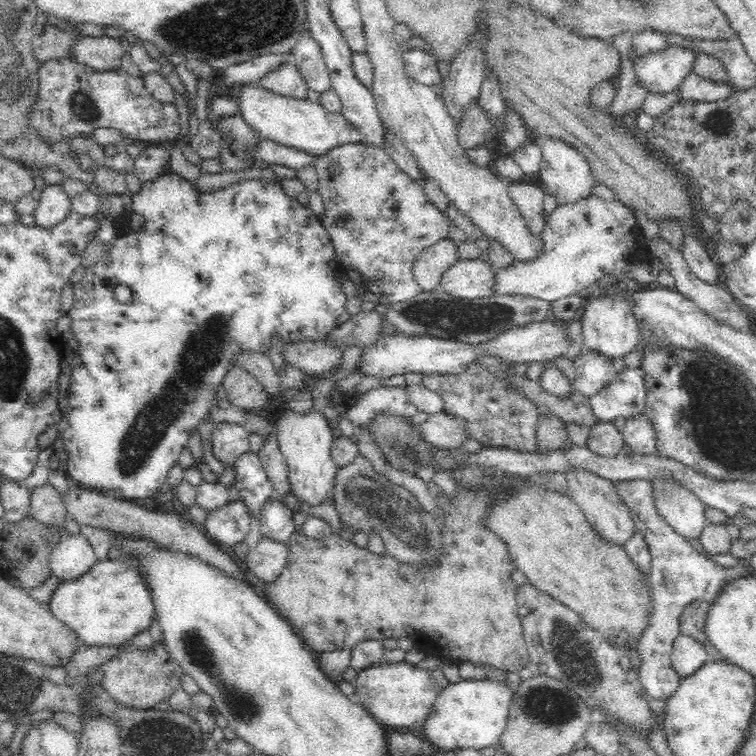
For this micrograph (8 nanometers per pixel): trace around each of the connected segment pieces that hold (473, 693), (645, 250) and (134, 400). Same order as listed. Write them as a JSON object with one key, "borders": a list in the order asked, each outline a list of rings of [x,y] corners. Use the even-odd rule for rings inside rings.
{"borders":[[[[460,680],[458,684],[449,684],[441,689],[431,714],[415,732],[422,741],[426,741],[432,749],[442,754],[460,753],[464,750],[480,753],[484,748],[496,746],[508,720],[510,700],[512,700],[510,685],[505,686],[492,680],[486,682]]],[[[592,194],[588,200],[558,207],[547,218],[541,234],[545,254],[531,263],[513,263],[506,270],[498,271],[499,294],[520,292],[550,302],[572,296],[608,274],[618,282],[631,283],[630,272],[636,272],[634,266],[648,260],[652,262],[654,256],[636,222],[635,213],[616,198],[605,201]]],[[[166,172],[165,174],[154,178],[154,180],[150,182],[142,184],[140,192],[132,195],[132,202],[133,213],[137,213],[142,216],[142,226],[140,226],[136,232],[131,231],[126,235],[116,236],[116,238],[112,240],[112,246],[110,246],[109,251],[106,252],[104,256],[101,256],[100,260],[97,260],[96,264],[87,267],[84,278],[82,278],[80,283],[76,283],[74,285],[75,294],[73,296],[73,303],[69,313],[72,317],[73,336],[76,340],[78,340],[80,347],[75,352],[73,365],[71,366],[72,374],[68,388],[68,428],[61,433],[60,439],[63,441],[65,450],[68,452],[68,461],[63,469],[72,484],[81,486],[83,489],[88,489],[89,492],[92,492],[98,497],[102,497],[104,499],[136,505],[142,503],[143,500],[149,500],[152,498],[154,492],[160,488],[160,484],[165,481],[170,465],[178,462],[178,456],[188,441],[188,430],[191,428],[196,429],[198,422],[207,418],[208,405],[211,403],[211,400],[217,392],[218,384],[223,381],[228,367],[232,364],[232,361],[230,361],[232,354],[236,354],[236,352],[240,352],[240,350],[254,350],[255,352],[264,352],[268,355],[270,349],[270,336],[272,336],[273,332],[278,332],[284,341],[294,340],[295,342],[298,342],[298,340],[319,340],[318,338],[320,338],[323,334],[326,334],[334,325],[337,324],[336,318],[345,312],[345,302],[348,298],[341,290],[341,278],[347,270],[344,265],[336,259],[331,241],[329,240],[327,231],[322,224],[322,220],[320,220],[309,207],[306,207],[305,205],[300,204],[297,200],[294,200],[292,197],[289,197],[284,192],[284,189],[281,187],[278,180],[248,177],[244,178],[244,180],[238,180],[238,182],[232,182],[232,184],[228,184],[228,186],[222,186],[222,188],[218,188],[217,190],[212,190],[212,192],[206,192],[206,190],[200,190],[200,188],[198,188],[196,181],[190,181],[174,172]],[[118,286],[126,286],[126,288],[130,289],[130,294],[132,294],[132,296],[130,296],[130,302],[128,302],[128,304],[122,303],[120,300],[113,297],[114,290],[116,290]]]]}

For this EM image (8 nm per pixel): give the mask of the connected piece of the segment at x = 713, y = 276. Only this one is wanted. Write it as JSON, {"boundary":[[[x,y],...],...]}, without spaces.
{"boundary":[[[687,237],[683,259],[689,264],[691,272],[704,283],[717,286],[723,285],[722,268],[714,263],[706,248],[698,241]]]}

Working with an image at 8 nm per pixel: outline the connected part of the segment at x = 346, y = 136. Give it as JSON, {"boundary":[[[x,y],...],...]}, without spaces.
{"boundary":[[[254,84],[241,86],[231,91],[232,96],[242,101],[242,113],[252,130],[264,138],[270,138],[278,144],[296,148],[310,154],[315,158],[326,154],[332,148],[343,144],[362,143],[362,133],[344,118],[341,111],[332,112],[326,110],[319,101],[311,101],[309,98],[282,96],[265,91]]]}

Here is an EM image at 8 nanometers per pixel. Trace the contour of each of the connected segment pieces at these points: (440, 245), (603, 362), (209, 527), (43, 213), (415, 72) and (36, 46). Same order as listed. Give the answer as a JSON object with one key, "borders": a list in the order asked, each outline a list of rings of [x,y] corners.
{"borders":[[[[443,239],[426,248],[412,263],[412,281],[419,293],[441,289],[444,274],[458,262],[458,248],[450,239]]],[[[586,349],[573,362],[577,374],[573,381],[575,392],[586,398],[596,394],[617,375],[609,359]]],[[[232,501],[222,508],[208,511],[201,529],[216,543],[230,548],[246,540],[254,524],[247,515],[246,507],[240,501]]],[[[51,184],[42,188],[38,207],[33,213],[36,225],[48,228],[64,220],[69,213],[70,197],[64,191],[62,184]]],[[[424,49],[403,51],[406,72],[416,81],[438,89],[443,83],[442,71],[436,59]]],[[[43,23],[42,35],[31,46],[31,55],[38,66],[50,60],[69,56],[69,42],[76,33],[62,32],[50,23]]]]}

